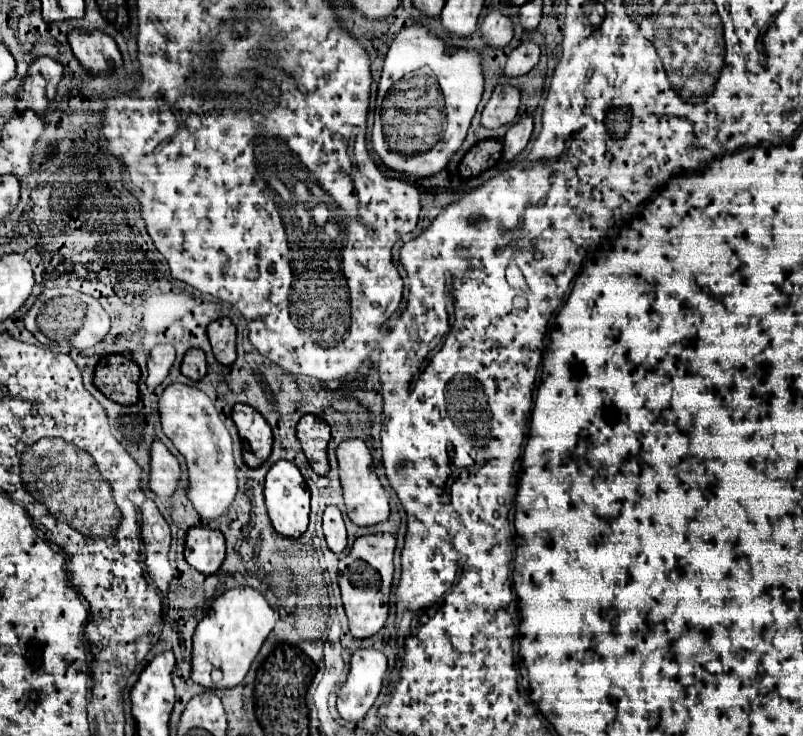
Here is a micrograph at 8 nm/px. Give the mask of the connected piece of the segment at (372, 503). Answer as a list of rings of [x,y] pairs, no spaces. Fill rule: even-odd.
[[[344,440],[338,446],[336,452],[338,466],[340,466],[340,482],[344,490],[344,502],[346,502],[346,512],[348,518],[358,524],[358,526],[372,526],[378,522],[388,520],[390,516],[390,506],[388,506],[388,492],[380,484],[376,472],[374,472],[374,462],[368,446],[362,440]]]

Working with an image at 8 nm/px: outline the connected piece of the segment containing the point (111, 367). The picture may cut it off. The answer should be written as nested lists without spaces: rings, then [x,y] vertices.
[[[122,354],[104,356],[98,362],[94,374],[96,388],[114,402],[120,402],[124,406],[132,406],[138,402],[138,380],[138,364]]]

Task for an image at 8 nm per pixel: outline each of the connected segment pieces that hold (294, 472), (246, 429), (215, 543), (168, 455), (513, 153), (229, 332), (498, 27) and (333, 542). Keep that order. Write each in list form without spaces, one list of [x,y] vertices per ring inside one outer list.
[[[278,460],[266,474],[266,508],[276,532],[288,538],[298,538],[308,528],[308,514],[310,514],[310,492],[300,474],[300,470],[290,460]]]
[[[236,404],[232,420],[238,426],[238,434],[246,446],[242,446],[244,462],[250,468],[258,468],[272,450],[272,428],[266,418],[246,404]]]
[[[190,528],[186,536],[184,556],[186,562],[204,576],[216,574],[226,558],[222,532],[208,528]]]
[[[156,440],[152,444],[152,470],[150,470],[150,490],[160,498],[170,498],[178,490],[180,482],[180,462],[176,456]]]
[[[522,118],[520,122],[516,122],[504,136],[504,150],[502,150],[502,160],[510,162],[512,158],[516,158],[528,144],[532,134],[532,118]]]
[[[218,318],[208,326],[208,338],[220,364],[230,366],[236,360],[236,328],[230,318]]]
[[[488,12],[482,22],[482,40],[492,48],[504,48],[512,40],[512,22],[508,12]]]
[[[328,506],[324,512],[324,536],[328,542],[328,548],[332,552],[342,552],[346,548],[346,526],[342,520],[342,514],[336,506]]]

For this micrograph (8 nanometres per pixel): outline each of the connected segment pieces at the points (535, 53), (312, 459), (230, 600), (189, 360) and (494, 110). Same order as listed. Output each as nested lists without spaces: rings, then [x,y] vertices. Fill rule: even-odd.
[[[524,42],[516,50],[510,52],[508,62],[504,66],[504,76],[514,78],[530,72],[540,58],[540,48],[534,42]]]
[[[306,414],[300,418],[296,426],[296,436],[302,444],[302,450],[312,466],[312,470],[320,476],[328,474],[328,456],[326,448],[330,442],[330,426],[326,420]]]
[[[234,588],[218,596],[194,632],[192,680],[206,688],[238,686],[246,678],[264,640],[272,632],[274,620],[276,620],[276,614],[272,606],[254,588]],[[214,668],[220,668],[224,672],[224,678],[218,684],[214,684],[210,678]]]
[[[194,348],[194,350],[188,350],[184,360],[182,360],[182,374],[192,378],[192,380],[202,380],[206,376],[206,356],[202,350]]]
[[[500,84],[494,88],[492,98],[482,110],[482,126],[484,128],[500,128],[504,124],[512,124],[518,114],[520,92],[510,84]]]

